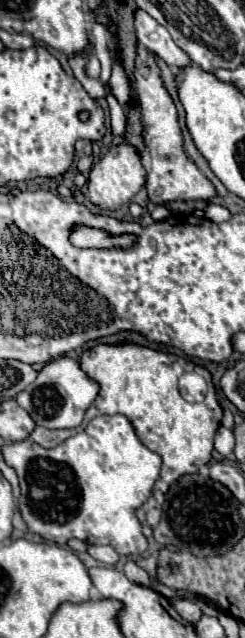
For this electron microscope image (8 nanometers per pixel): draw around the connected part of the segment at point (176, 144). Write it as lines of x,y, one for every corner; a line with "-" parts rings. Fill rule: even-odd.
148,53
148,57
136,57
136,67
146,67
146,87
154,87
154,99
146,99
146,113
142,113
144,119
144,141
150,149
152,157
152,169
148,173
146,189
148,199
154,203
168,203
168,201
188,201
188,199
212,199
216,195
212,183
198,171
198,167
186,157
182,149
182,133
178,127
176,107
174,101
164,87
164,81
160,77
156,55

